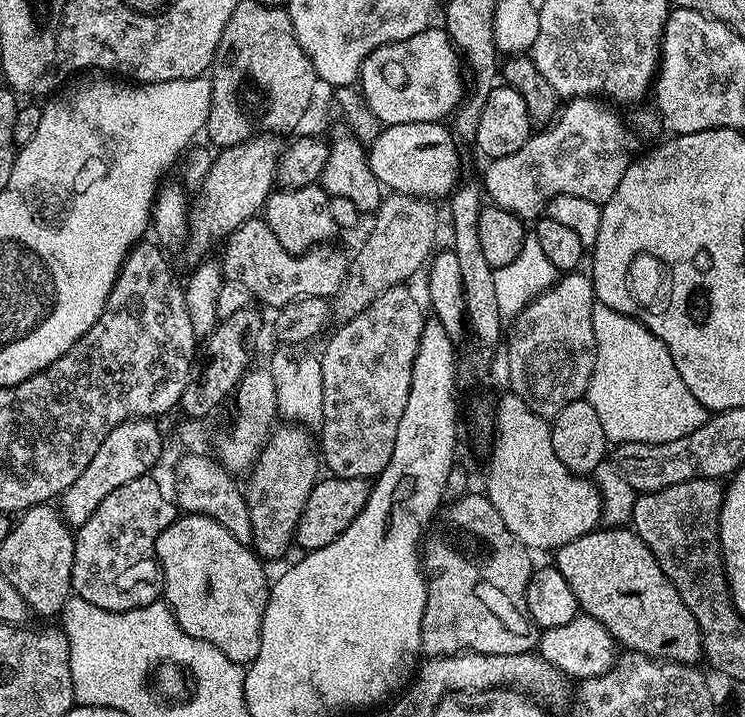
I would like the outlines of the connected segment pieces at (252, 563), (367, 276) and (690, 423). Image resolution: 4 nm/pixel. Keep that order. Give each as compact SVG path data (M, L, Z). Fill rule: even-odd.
M184 514L156 539L156 559L160 561L162 596L178 626L186 634L218 646L226 658L252 664L262 646L262 618L270 591L261 557L218 522Z
M388 194L381 199L374 213L376 221L364 240L364 245L350 260L348 274L340 289L330 300L330 316L343 322L362 314L374 298L378 298L390 286L407 285L416 271L423 269L433 255L432 243L436 240L436 208L431 199L423 196Z
M593 303L592 321L596 357L594 374L588 383L586 398L590 406L594 406L594 411L602 422L602 430L613 445L630 442L647 444L674 442L674 438L690 434L693 427L705 419L706 410L702 402L698 402L698 398L694 398L694 394L686 390L686 382L682 382L682 374L678 374L678 366L674 366L670 350L666 350L664 343L648 329L643 319L636 319L635 315L627 316L618 310L610 310L610 306L605 304Z

